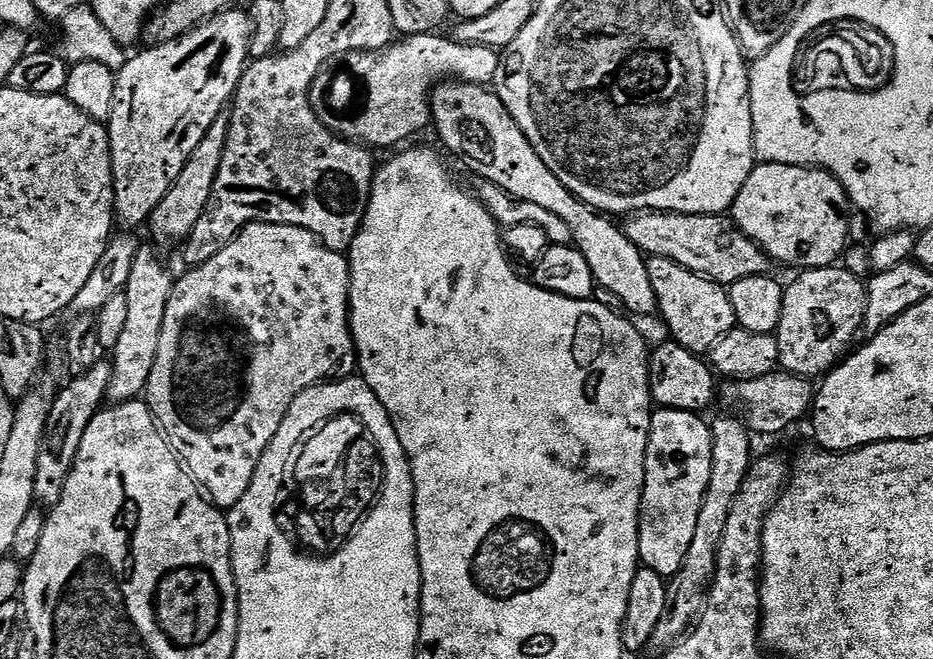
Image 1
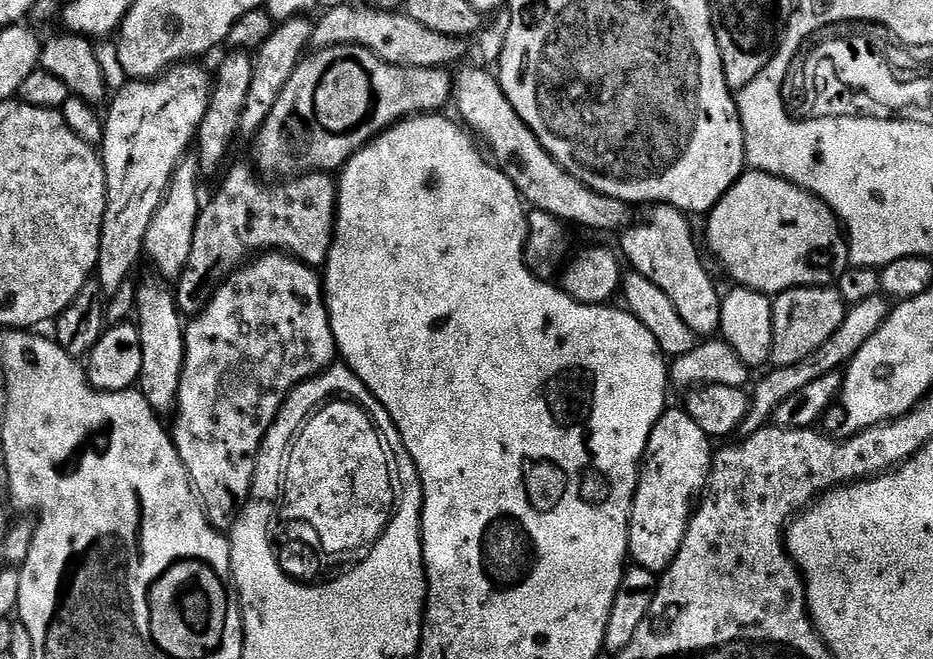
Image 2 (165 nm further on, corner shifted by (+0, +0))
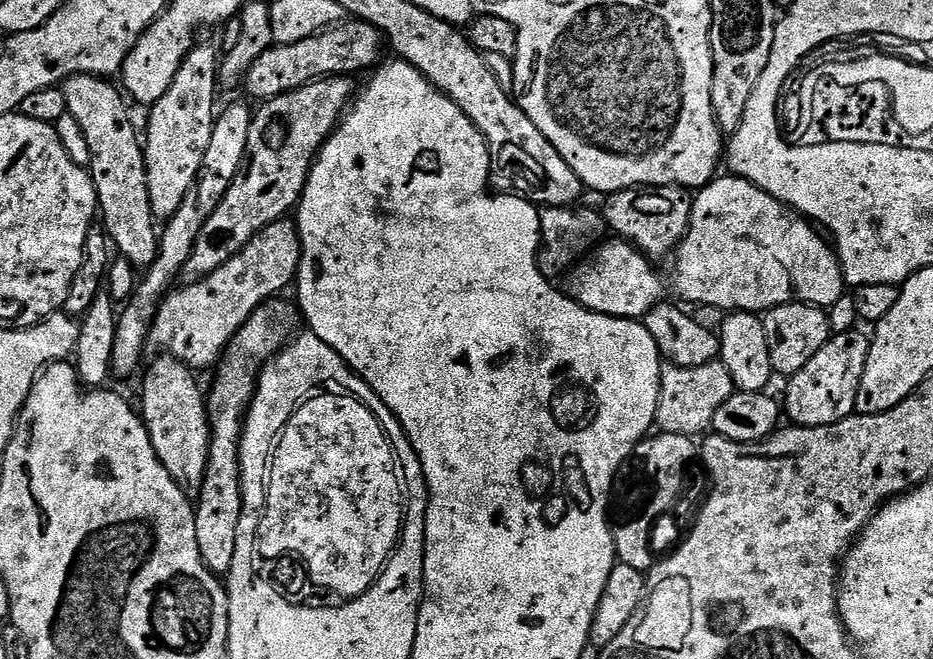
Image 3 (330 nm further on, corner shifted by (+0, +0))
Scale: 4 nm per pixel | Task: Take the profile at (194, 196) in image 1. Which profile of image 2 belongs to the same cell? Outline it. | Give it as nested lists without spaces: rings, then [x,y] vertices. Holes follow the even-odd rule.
[[[229,51],[227,55],[217,66],[216,72],[214,68],[212,95],[208,98],[208,109],[194,141],[194,152],[200,162],[200,171],[205,177],[221,171],[220,163],[231,150],[232,139],[240,132],[242,110],[246,110],[246,97],[250,95],[250,82],[254,78],[253,57],[249,53]]]

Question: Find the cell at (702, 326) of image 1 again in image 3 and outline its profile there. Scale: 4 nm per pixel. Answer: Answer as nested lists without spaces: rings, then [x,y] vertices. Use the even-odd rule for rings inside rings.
[[[678,186],[627,188],[611,193],[605,200],[608,201],[602,205],[602,211],[609,229],[653,261],[659,262],[663,256],[671,257],[688,232],[693,202],[689,189]]]

